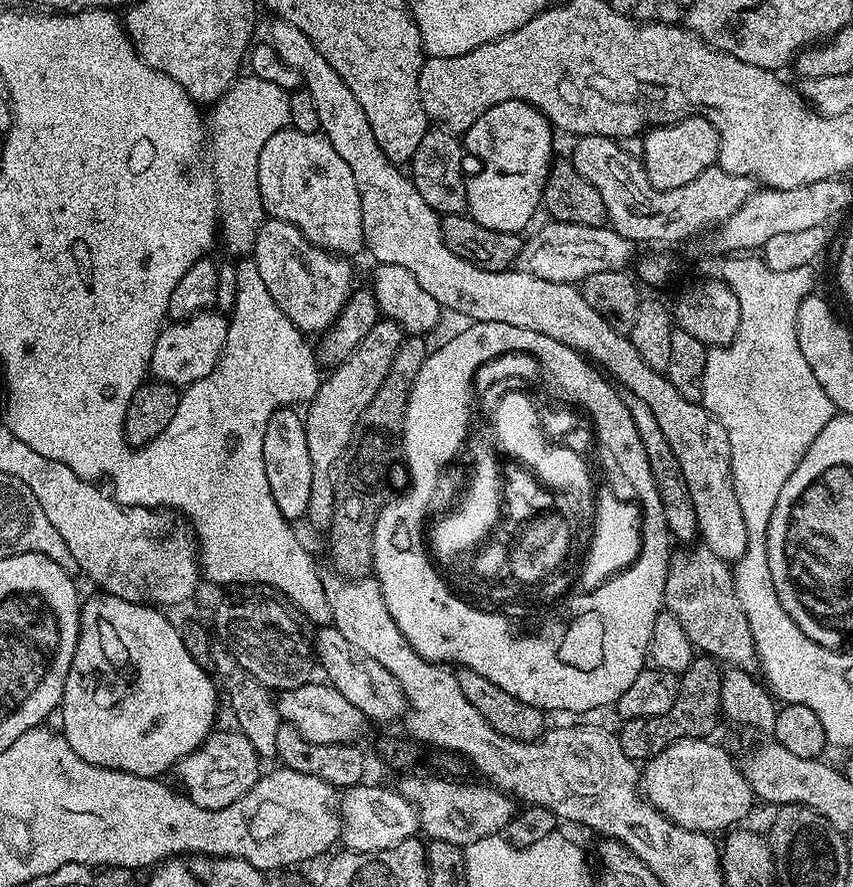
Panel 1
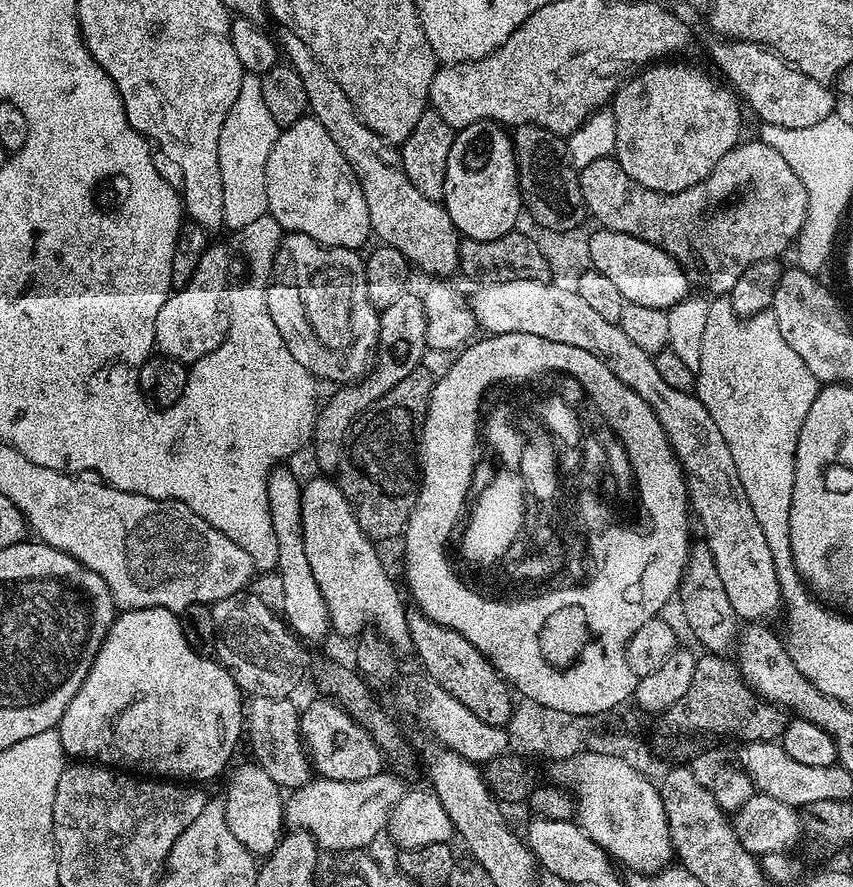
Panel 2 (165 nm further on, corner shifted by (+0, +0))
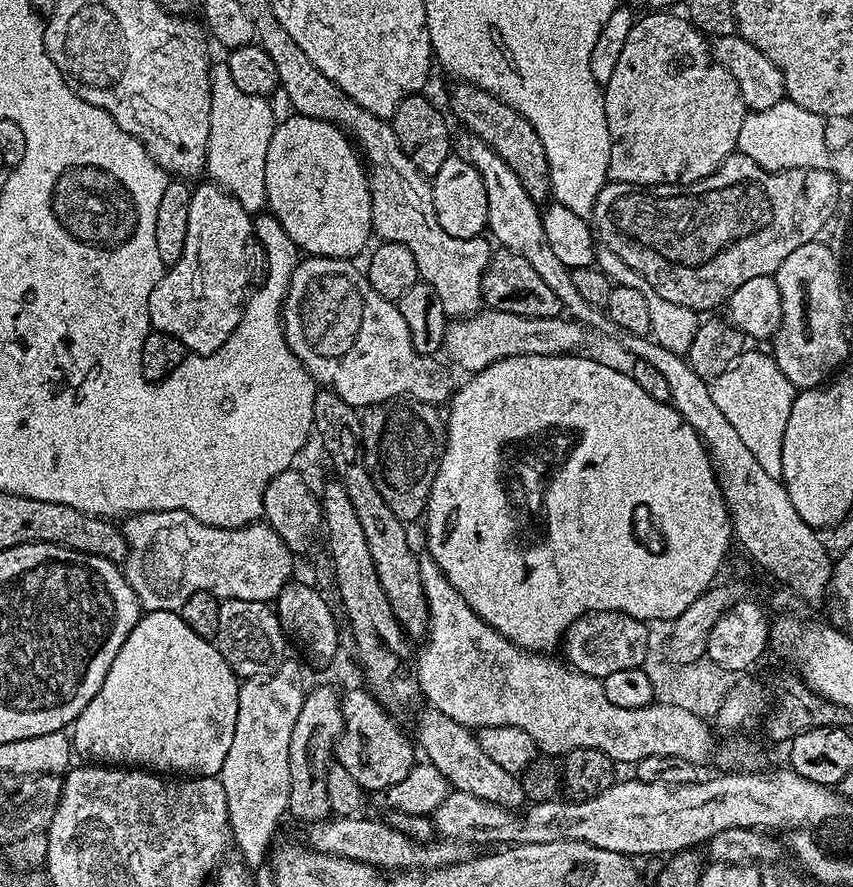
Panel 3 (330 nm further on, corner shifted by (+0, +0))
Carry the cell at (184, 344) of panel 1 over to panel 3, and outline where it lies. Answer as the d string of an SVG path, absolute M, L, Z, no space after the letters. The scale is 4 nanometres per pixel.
M206 182L206 184L195 185L192 188L190 223L186 226L186 246L182 248L182 258L178 258L178 262L174 262L165 271L164 277L158 282L158 286L154 286L154 294L150 294L150 322L153 329L157 332L165 332L174 338L178 338L178 342L182 342L182 346L188 349L189 353L208 356L211 352L216 352L226 342L226 338L230 338L230 334L234 332L238 324L242 322L246 297L250 292L250 289L248 289L248 243L253 243L253 240L254 220L249 212L244 209L242 202L238 202L217 183Z

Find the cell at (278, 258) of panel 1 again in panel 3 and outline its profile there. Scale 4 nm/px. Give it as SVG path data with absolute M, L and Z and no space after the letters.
M309 255L297 263L290 286L283 293L282 319L290 350L317 385L330 389L342 398L342 402L357 410L367 410L374 404L401 398L421 400L423 404L447 405L454 391L454 383L447 370L439 364L439 359L423 356L414 350L406 318L402 318L399 307L393 301L382 298L382 294L370 286L367 275L361 269L359 272L354 265L352 260Z

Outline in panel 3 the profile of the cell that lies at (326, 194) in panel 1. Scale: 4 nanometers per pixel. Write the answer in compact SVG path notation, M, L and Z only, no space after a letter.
M299 114L289 117L289 120L281 119L277 123L270 138L270 150L266 150L267 207L282 226L282 230L290 234L301 253L352 260L364 247L369 247L368 239L373 239L374 236L372 191L368 188L369 175L365 165L349 137L336 125Z

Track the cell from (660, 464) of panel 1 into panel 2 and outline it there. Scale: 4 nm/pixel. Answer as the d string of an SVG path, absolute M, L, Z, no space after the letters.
M693 543L688 549L688 561L678 589L679 600L684 624L692 631L693 638L704 647L705 653L728 654L733 651L738 639L738 617L734 606L730 606L730 598L726 598L718 566L714 566L714 554L710 554L710 546L706 543Z

